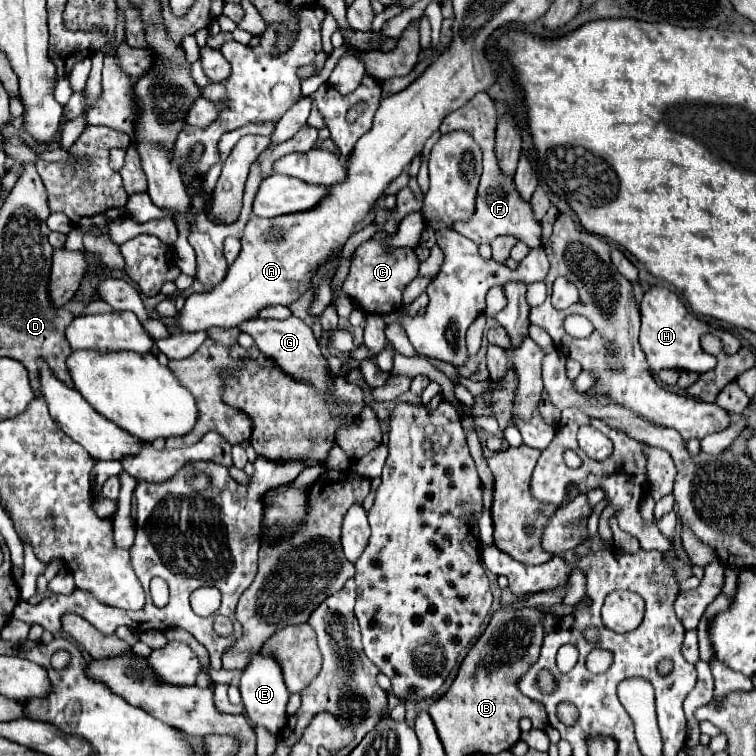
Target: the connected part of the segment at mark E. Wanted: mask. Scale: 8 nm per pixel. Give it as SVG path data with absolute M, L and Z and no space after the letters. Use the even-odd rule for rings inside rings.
M257 650L251 654L249 664L245 666L239 682L239 690L243 696L243 706L247 710L247 716L253 726L265 726L269 732L279 734L287 722L285 706L289 700L289 690L283 682L283 670L273 654L267 654L263 650Z

